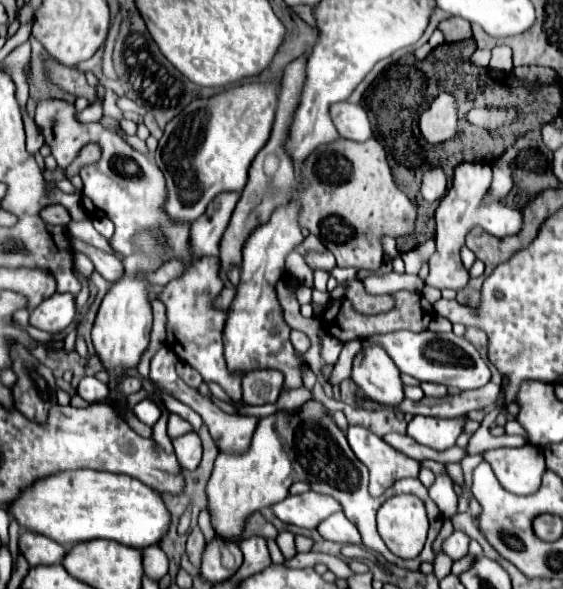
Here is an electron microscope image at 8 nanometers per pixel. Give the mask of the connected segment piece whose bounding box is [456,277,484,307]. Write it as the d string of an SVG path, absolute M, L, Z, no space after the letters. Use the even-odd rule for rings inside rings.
M478 277L478 279L472 279L468 289L460 291L458 293L458 301L462 305L468 305L468 307L476 307L480 303L480 291L482 291L482 283L484 283L484 277Z

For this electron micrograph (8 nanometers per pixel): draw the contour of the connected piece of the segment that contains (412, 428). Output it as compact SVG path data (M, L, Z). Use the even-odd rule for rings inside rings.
M418 415L408 423L408 435L436 451L446 451L454 447L462 429L464 427L460 419L434 419Z

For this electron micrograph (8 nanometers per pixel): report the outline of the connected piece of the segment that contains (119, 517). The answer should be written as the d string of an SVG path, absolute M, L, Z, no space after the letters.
M92 469L52 475L52 479L36 483L20 503L10 503L8 509L20 527L40 531L60 545L112 539L128 547L146 549L160 543L172 523L172 515L158 491L128 475L98 473Z

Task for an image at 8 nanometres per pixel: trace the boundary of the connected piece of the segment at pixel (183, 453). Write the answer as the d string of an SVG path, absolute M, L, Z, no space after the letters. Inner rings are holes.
M196 431L172 439L172 445L174 445L174 453L180 459L180 465L186 471L194 471L202 457L202 445L200 445L200 437L196 435Z

